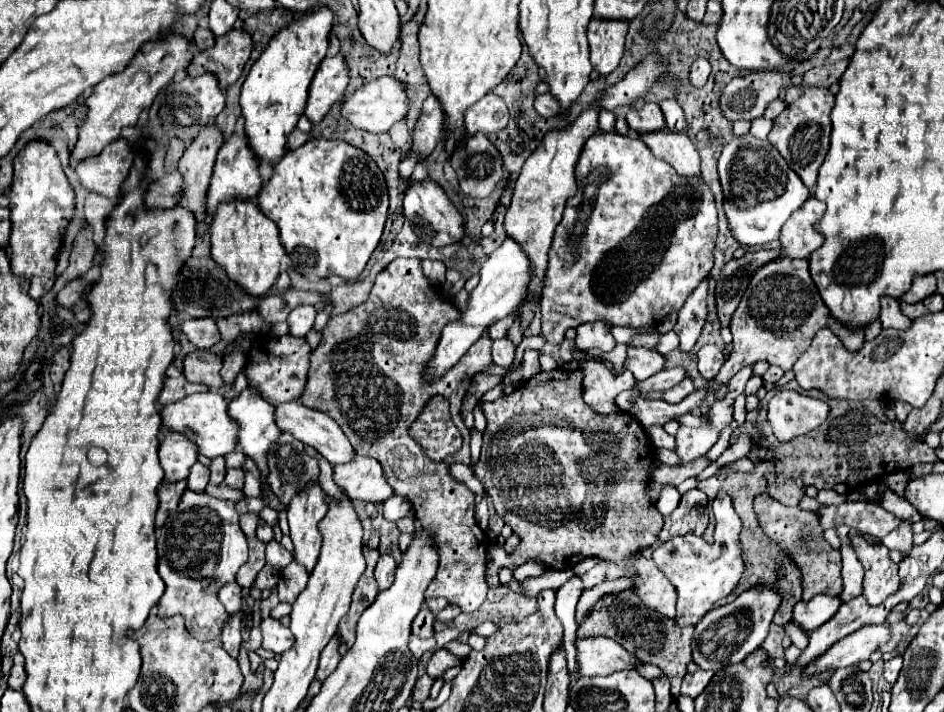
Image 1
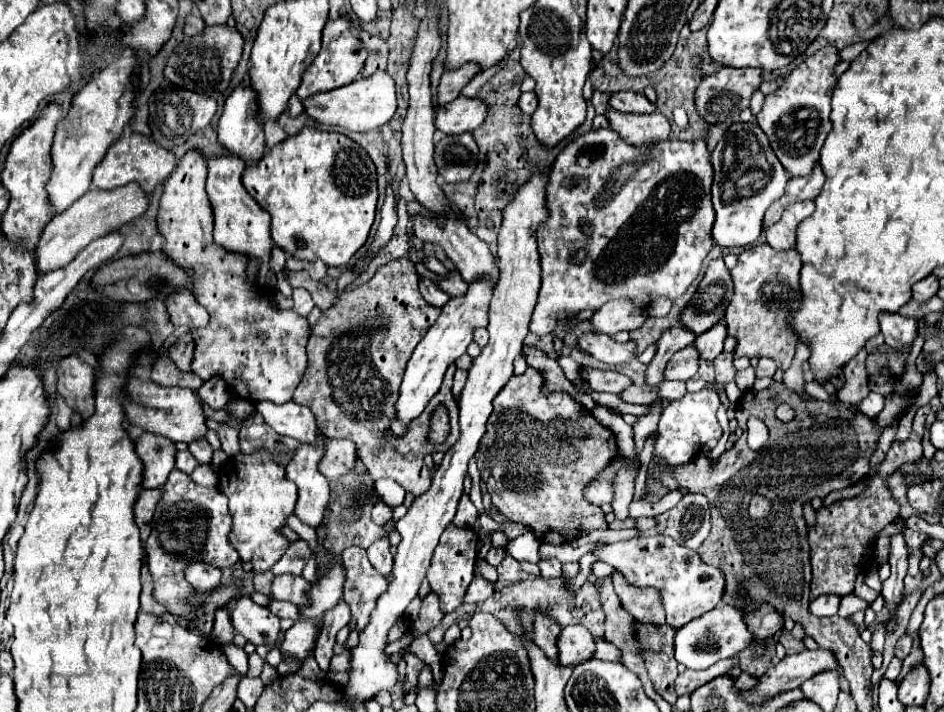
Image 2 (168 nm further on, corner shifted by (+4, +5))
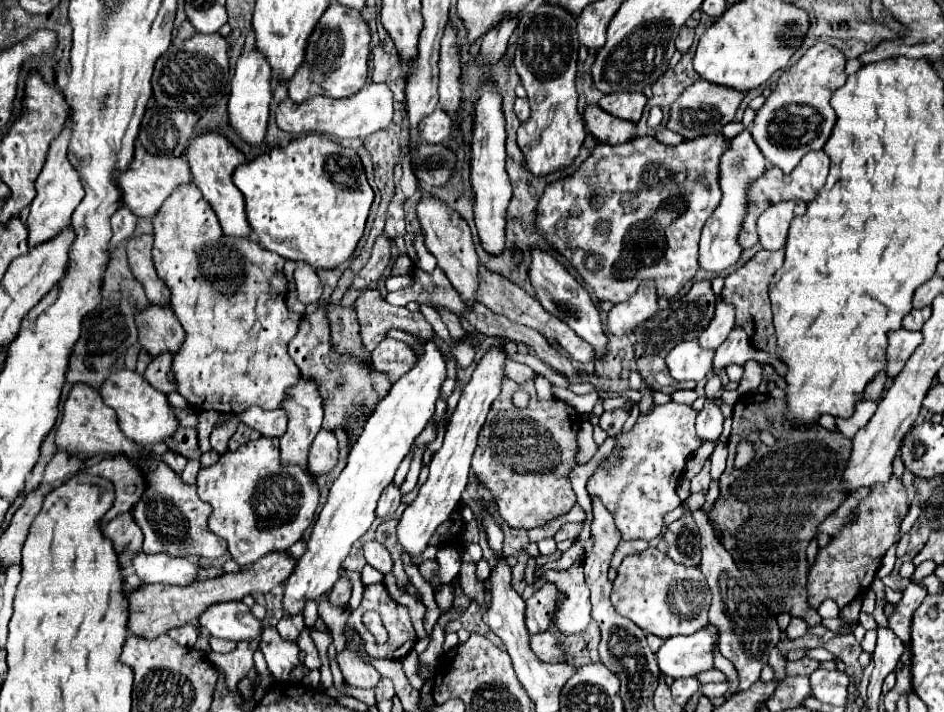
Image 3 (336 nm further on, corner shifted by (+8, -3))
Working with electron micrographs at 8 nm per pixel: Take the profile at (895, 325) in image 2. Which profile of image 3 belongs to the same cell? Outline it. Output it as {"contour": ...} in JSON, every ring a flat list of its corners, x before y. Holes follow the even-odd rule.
{"contour":[[897,329,889,333,889,345,887,345,887,377,893,379,903,369,911,353,921,345,921,333,919,331,907,331]]}

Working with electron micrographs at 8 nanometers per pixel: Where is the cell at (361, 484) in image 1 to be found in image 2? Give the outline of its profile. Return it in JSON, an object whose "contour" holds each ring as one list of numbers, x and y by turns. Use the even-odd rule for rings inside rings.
{"contour":[[327,439,319,471,327,479,339,479,355,467,355,445,347,439]]}

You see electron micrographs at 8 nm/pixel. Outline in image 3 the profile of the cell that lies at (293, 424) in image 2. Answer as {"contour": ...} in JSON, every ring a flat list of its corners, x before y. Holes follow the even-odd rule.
{"contour":[[251,407,241,413,241,421,265,437,279,439,287,429,287,413,283,413,283,409,265,411,259,407]]}

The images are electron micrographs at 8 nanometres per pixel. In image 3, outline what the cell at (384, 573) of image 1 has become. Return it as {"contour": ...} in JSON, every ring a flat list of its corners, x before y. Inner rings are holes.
{"contour":[[367,541,363,545,363,553,365,553,365,559,367,559,367,563,371,567,375,567,377,571,381,571,383,575,391,573,391,567,393,567,391,555,389,555,389,551,379,541]]}

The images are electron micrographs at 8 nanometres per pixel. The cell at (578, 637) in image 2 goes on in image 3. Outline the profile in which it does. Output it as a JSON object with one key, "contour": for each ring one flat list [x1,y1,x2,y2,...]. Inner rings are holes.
{"contour":[[551,631,531,635,531,649,545,663,563,663,565,661,565,649,561,647,561,643,557,643,557,639]]}

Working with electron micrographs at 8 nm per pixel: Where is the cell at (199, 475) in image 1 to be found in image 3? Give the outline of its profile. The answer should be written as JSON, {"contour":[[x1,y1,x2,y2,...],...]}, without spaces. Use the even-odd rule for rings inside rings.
{"contour":[[167,451,165,455,161,455,161,461,167,463,175,473,181,473,185,469,185,465,187,465,187,459,183,455,175,453,175,451]]}

